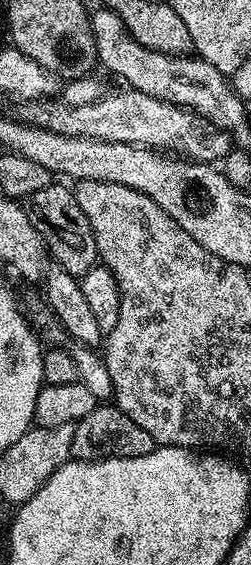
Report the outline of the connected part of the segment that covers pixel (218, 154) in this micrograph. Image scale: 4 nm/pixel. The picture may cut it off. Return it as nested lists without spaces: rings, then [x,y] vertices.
[[[121,90],[115,95],[107,93],[94,103],[75,107],[68,107],[60,101],[57,104],[50,103],[54,101],[26,101],[21,104],[20,119],[27,125],[43,127],[57,135],[136,143],[139,147],[165,149],[170,153],[183,151],[187,160],[199,163],[213,164],[215,161],[221,161],[232,150],[231,136],[211,129],[193,111],[177,107],[168,101],[160,101],[156,97],[148,97],[148,93]]]

